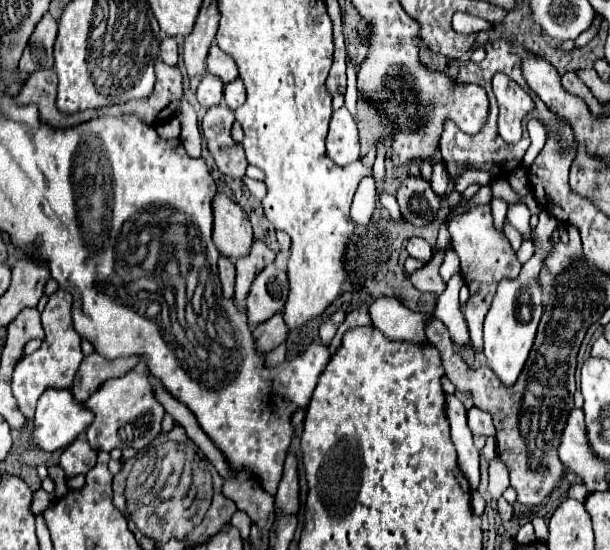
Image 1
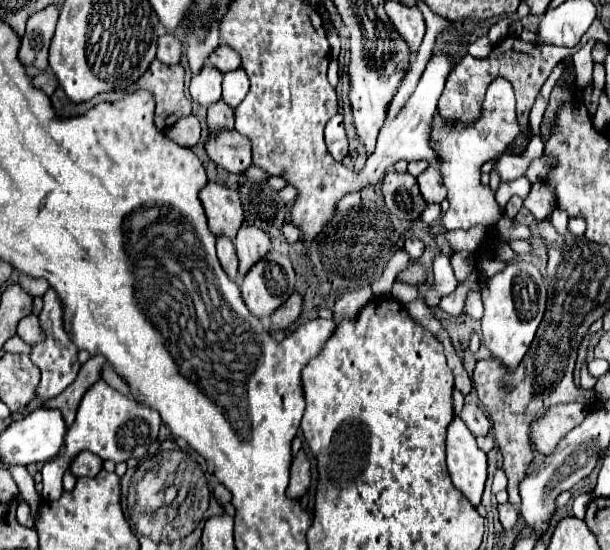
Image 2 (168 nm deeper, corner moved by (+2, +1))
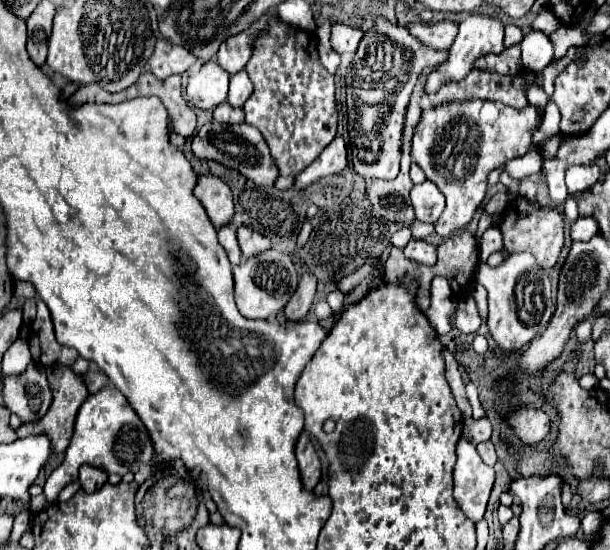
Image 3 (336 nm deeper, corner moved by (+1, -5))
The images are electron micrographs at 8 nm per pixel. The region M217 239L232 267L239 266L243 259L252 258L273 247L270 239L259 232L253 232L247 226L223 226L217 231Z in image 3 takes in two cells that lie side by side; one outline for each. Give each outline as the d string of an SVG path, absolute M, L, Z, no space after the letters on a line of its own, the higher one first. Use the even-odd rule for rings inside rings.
M233 224L223 226L223 228L217 231L217 239L222 249L226 252L226 255L228 255L231 266L239 266L242 259L241 251L238 246L237 227Z
M247 226L237 227L238 246L241 251L241 259L252 258L255 254L269 250L273 247L271 240L259 232L253 232Z

